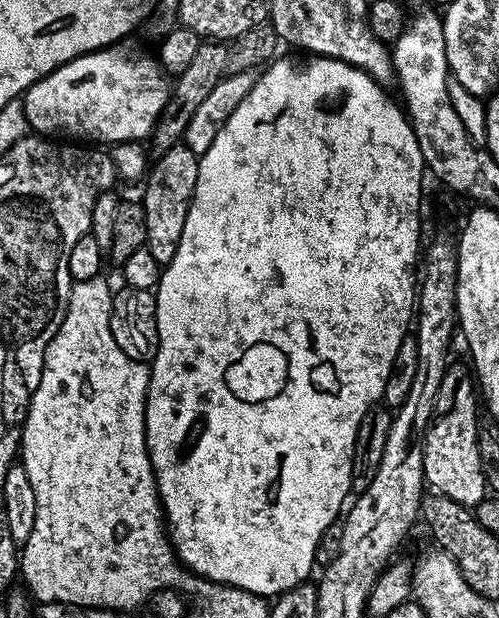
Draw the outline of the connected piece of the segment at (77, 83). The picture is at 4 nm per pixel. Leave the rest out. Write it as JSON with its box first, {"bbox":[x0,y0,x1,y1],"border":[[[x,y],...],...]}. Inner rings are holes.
{"bbox":[23,45,169,145],"border":[[[112,45],[77,57],[23,92],[28,128],[43,137],[76,135],[79,141],[100,139],[110,145],[146,140],[167,104],[169,79],[152,56],[150,59],[135,47],[123,46],[127,45]]]}

